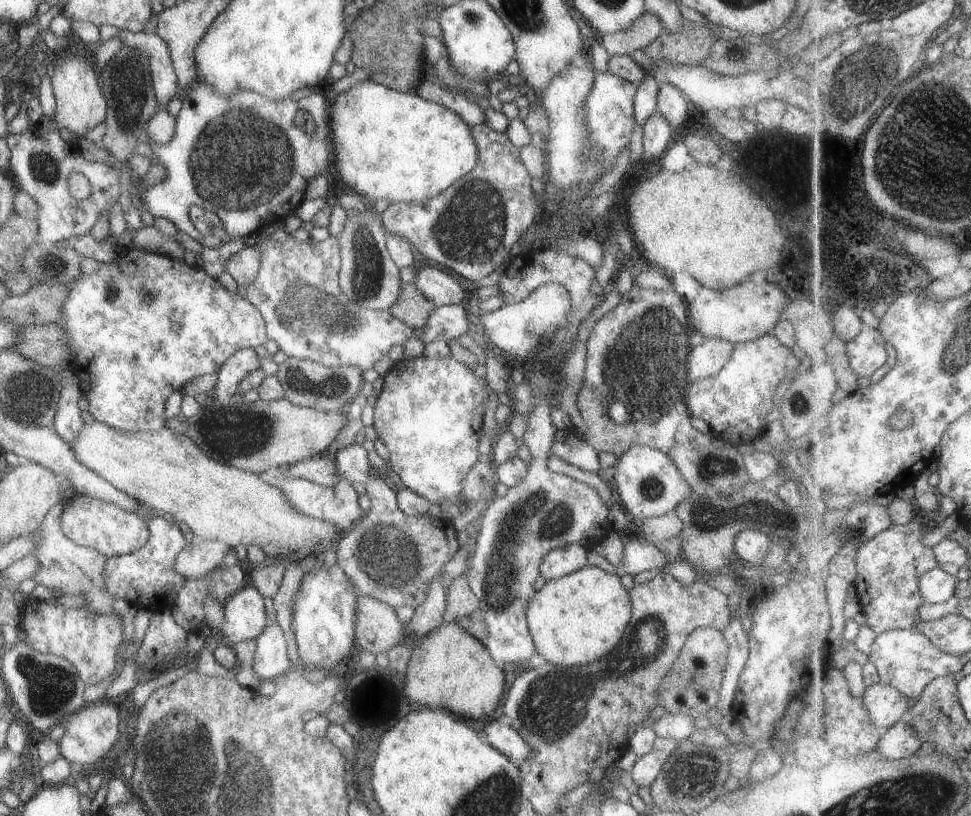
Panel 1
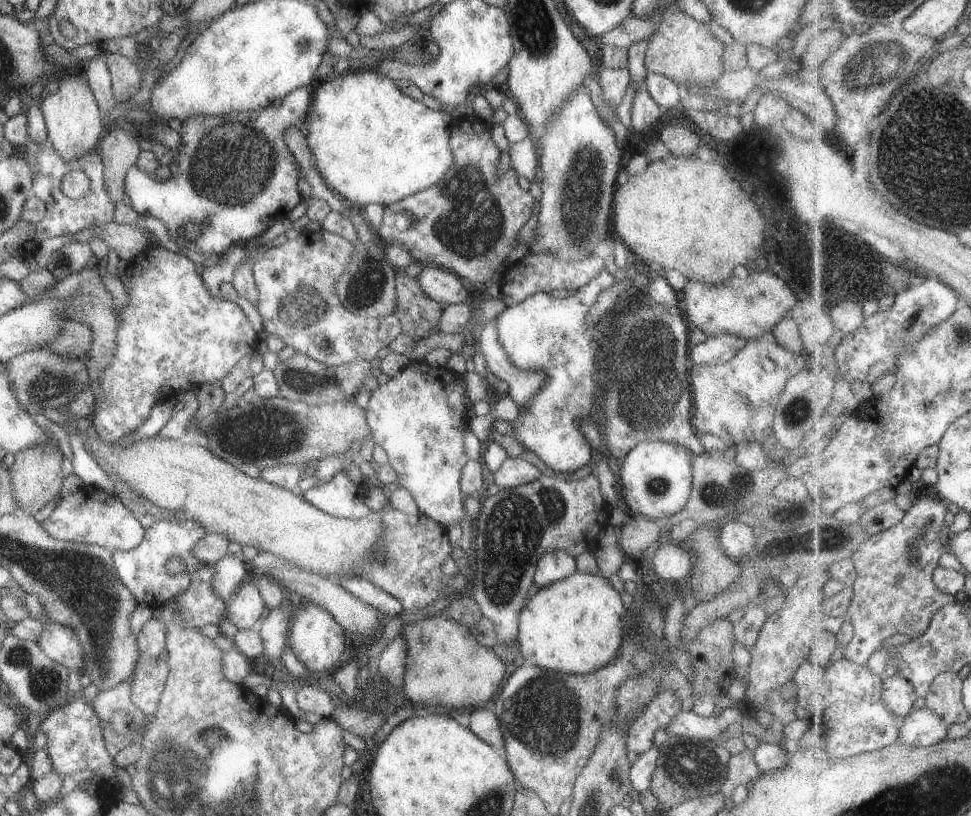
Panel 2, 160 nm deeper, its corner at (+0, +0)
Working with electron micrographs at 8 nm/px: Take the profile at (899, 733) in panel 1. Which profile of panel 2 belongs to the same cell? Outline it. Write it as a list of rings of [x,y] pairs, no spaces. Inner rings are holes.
[[[928,707],[900,719],[899,738],[893,744],[931,747],[947,739],[950,725]]]

